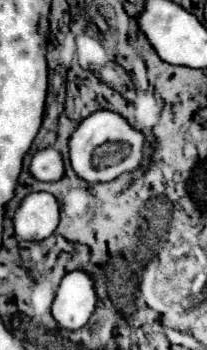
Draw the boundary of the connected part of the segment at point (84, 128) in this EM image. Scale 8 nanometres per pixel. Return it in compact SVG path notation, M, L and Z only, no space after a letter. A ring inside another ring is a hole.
M97 110L91 116L87 116L85 120L81 120L79 126L75 128L75 132L69 136L69 162L71 162L71 168L75 170L75 174L81 180L85 180L85 182L109 182L109 180L117 178L123 172L135 170L141 164L141 148L143 148L143 134L137 132L135 128L131 128L131 124L123 116L119 116L115 112L107 112L107 110ZM105 142L123 142L123 144L129 144L131 152L117 166L109 166L109 168L97 170L97 168L91 166L91 156L93 156L93 150L97 146L105 144Z

